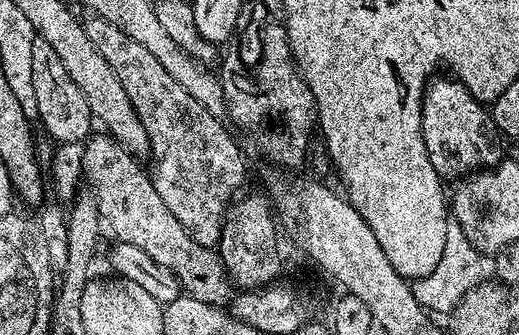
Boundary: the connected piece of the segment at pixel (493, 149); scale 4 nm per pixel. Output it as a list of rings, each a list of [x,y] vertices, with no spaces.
[[[430,79],[425,86],[425,96],[421,99],[421,133],[438,176],[464,178],[482,168],[493,168],[503,159],[497,145],[499,133],[493,123],[490,109],[482,101],[476,100],[461,85],[460,80]]]

